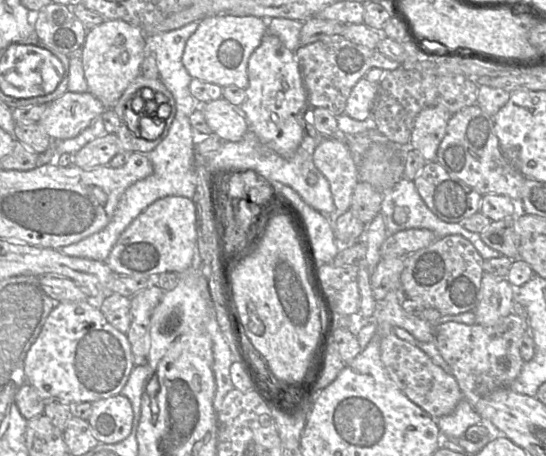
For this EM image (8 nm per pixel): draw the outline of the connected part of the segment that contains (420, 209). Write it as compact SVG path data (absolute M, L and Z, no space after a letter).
M402 178L392 189L383 192L381 211L365 227L362 240L366 244L366 265L369 276L372 275L376 266L381 261L380 248L385 239L399 231L408 229L428 229L434 232L438 238L447 235L461 235L469 240L484 260L499 258L502 254L487 246L480 238L479 233L465 229L460 223L447 223L438 218L424 203L420 197L415 183L412 180Z

